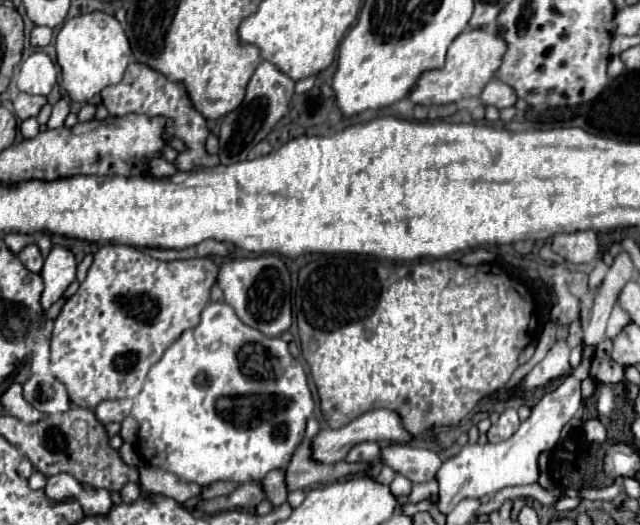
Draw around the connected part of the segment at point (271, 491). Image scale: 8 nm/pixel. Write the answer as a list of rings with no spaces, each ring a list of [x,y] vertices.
[[[269,471],[265,479],[261,481],[261,489],[265,491],[267,499],[273,503],[273,507],[279,507],[287,501],[287,487],[285,487],[285,471]]]

